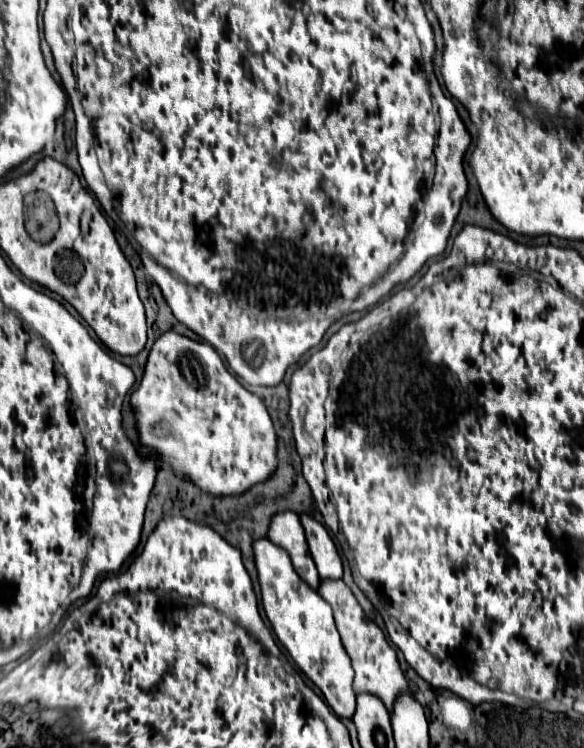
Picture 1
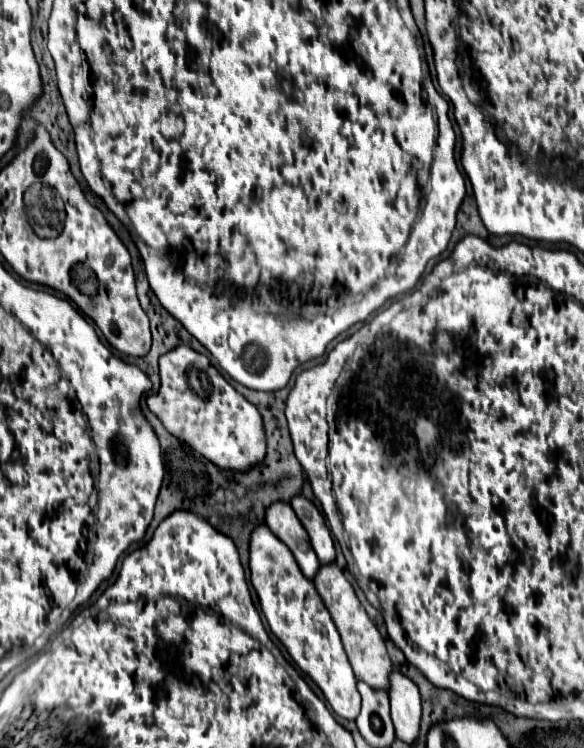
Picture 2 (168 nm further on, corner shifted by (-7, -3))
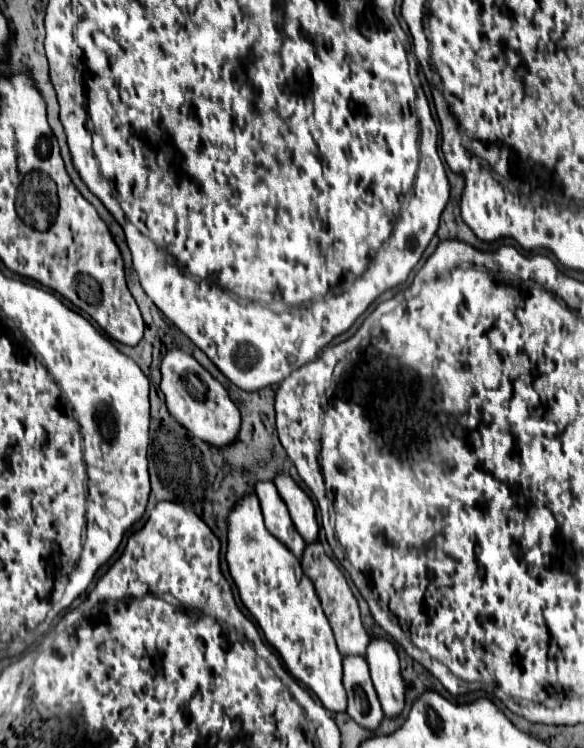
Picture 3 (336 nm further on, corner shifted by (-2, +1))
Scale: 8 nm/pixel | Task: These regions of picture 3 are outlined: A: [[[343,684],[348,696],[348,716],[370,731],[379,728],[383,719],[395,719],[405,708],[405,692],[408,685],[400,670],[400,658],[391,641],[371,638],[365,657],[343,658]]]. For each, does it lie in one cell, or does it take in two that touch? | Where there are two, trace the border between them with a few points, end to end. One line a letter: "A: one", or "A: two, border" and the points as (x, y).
A: two, border (365, 657), (370, 679), (376, 691), (382, 712), (386, 717)

